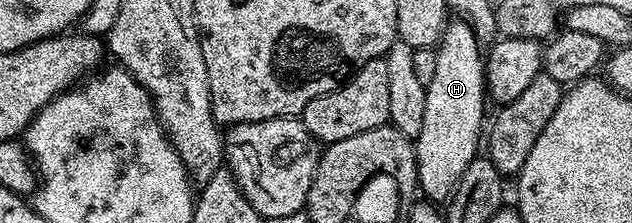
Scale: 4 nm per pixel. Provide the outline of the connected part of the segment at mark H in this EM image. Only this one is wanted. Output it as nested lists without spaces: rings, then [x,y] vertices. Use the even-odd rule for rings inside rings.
[[[465,20],[450,21],[445,27],[441,41],[435,49],[435,77],[431,84],[425,87],[426,108],[423,112],[423,128],[417,133],[415,149],[417,151],[417,185],[420,193],[428,201],[441,204],[457,189],[463,172],[467,172],[467,164],[478,157],[477,145],[483,142],[483,123],[485,118],[485,102],[487,91],[485,89],[485,60],[483,46],[478,41],[477,34]]]

